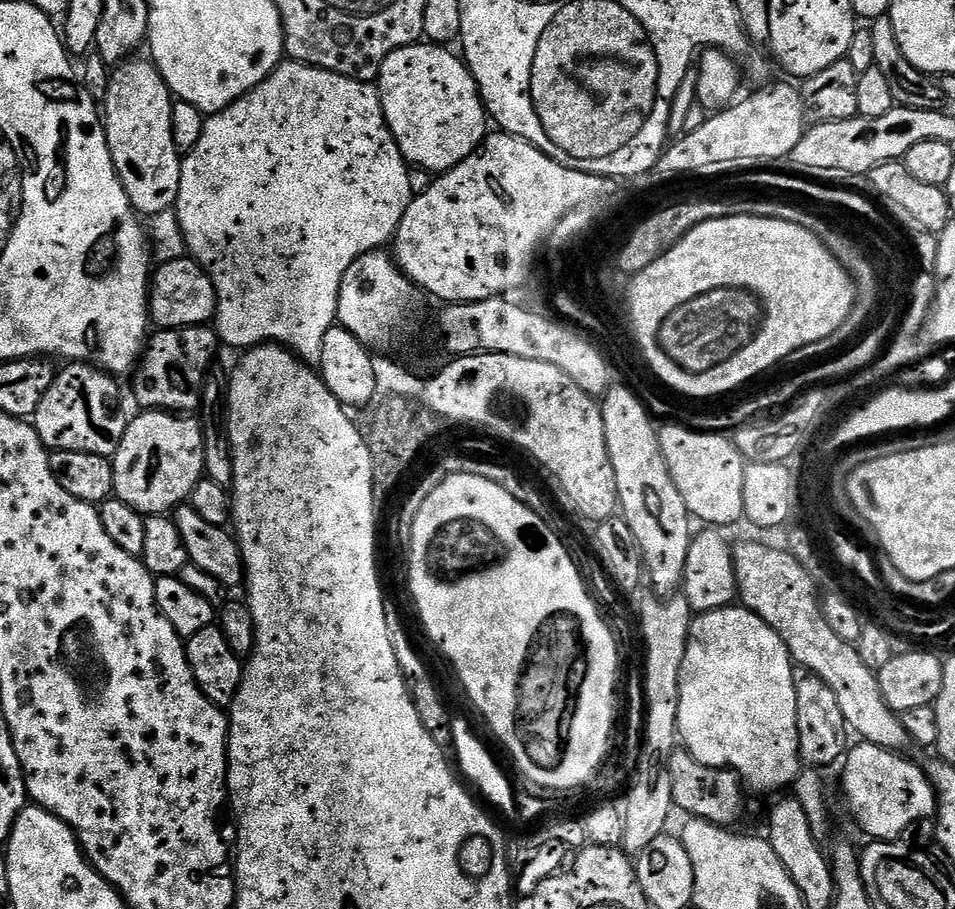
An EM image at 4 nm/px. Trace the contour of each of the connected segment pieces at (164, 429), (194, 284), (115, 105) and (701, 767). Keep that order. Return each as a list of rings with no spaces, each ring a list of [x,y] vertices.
[[[144,410],[141,416],[131,417],[116,455],[111,457],[114,470],[115,499],[126,502],[145,517],[171,513],[191,497],[194,486],[205,475],[204,431],[201,421],[188,414],[173,414],[163,410]]]
[[[185,258],[159,265],[150,277],[148,314],[157,329],[198,328],[216,315],[216,287],[197,260]]]
[[[130,58],[111,71],[107,96],[102,103],[102,116],[108,149],[133,211],[137,215],[151,218],[153,214],[169,211],[175,205],[181,186],[182,154],[174,146],[174,97],[155,65],[147,59],[140,59]]]
[[[678,750],[670,758],[670,786],[674,786],[673,805],[679,811],[681,808],[682,811],[688,812],[684,814],[689,817],[708,820],[721,828],[731,829],[744,816],[745,789],[736,773],[708,768],[686,750]]]

